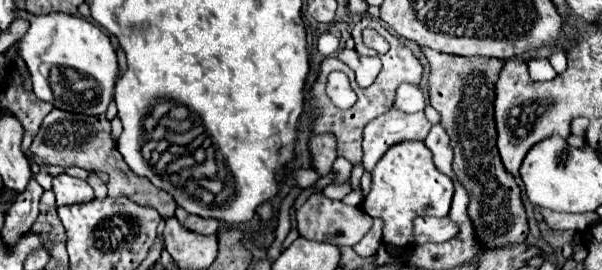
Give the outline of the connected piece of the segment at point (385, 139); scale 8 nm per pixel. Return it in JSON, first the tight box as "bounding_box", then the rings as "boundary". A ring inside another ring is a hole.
{"bounding_box":[363,110,431,170],"boundary":[[[387,110],[379,118],[371,120],[363,132],[363,166],[365,170],[373,170],[381,156],[393,144],[401,144],[407,140],[425,140],[431,124],[423,112],[407,114],[403,110]]]}

